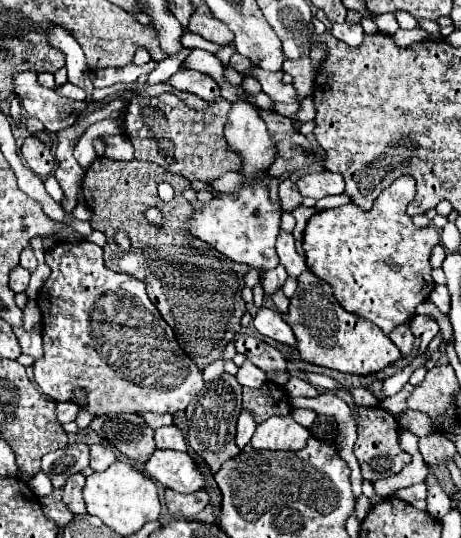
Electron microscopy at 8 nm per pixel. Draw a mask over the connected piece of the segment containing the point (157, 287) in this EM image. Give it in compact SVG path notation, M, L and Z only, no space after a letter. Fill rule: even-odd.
M97 157L93 161L93 165L85 171L85 179L83 179L83 193L85 193L85 205L93 211L91 217L91 225L97 231L103 231L107 235L107 245L103 247L105 251L105 265L113 271L119 273L127 273L131 277L137 277L139 281L143 281L147 285L147 295L151 297L151 301L155 303L155 307L159 309L159 313L163 315L163 319L173 327L179 345L183 347L183 351L187 355L191 355L191 359L197 363L197 367L205 369L209 363L223 359L225 347L229 341L233 341L239 331L241 331L241 317L247 311L245 309L245 301L241 297L241 289L245 287L245 273L249 271L249 267L245 263L235 263L231 259L227 259L225 255L219 255L219 251L215 251L211 245L203 243L201 239L195 239L193 235L187 235L187 219L191 219L191 215L195 213L193 205L183 197L183 191L191 187L191 183L185 177L167 173L165 169L157 167L155 163L147 163L147 161L113 161L107 157ZM161 181L171 183L171 187L175 189L175 197L165 203L159 199L157 195L157 185ZM149 207L159 207L165 215L165 223L161 229L155 229L147 219L145 219L145 209ZM123 229L129 235L131 247L127 251L123 251L117 243L115 243L115 233ZM191 241L191 249L185 247L175 247L175 245L185 245Z

